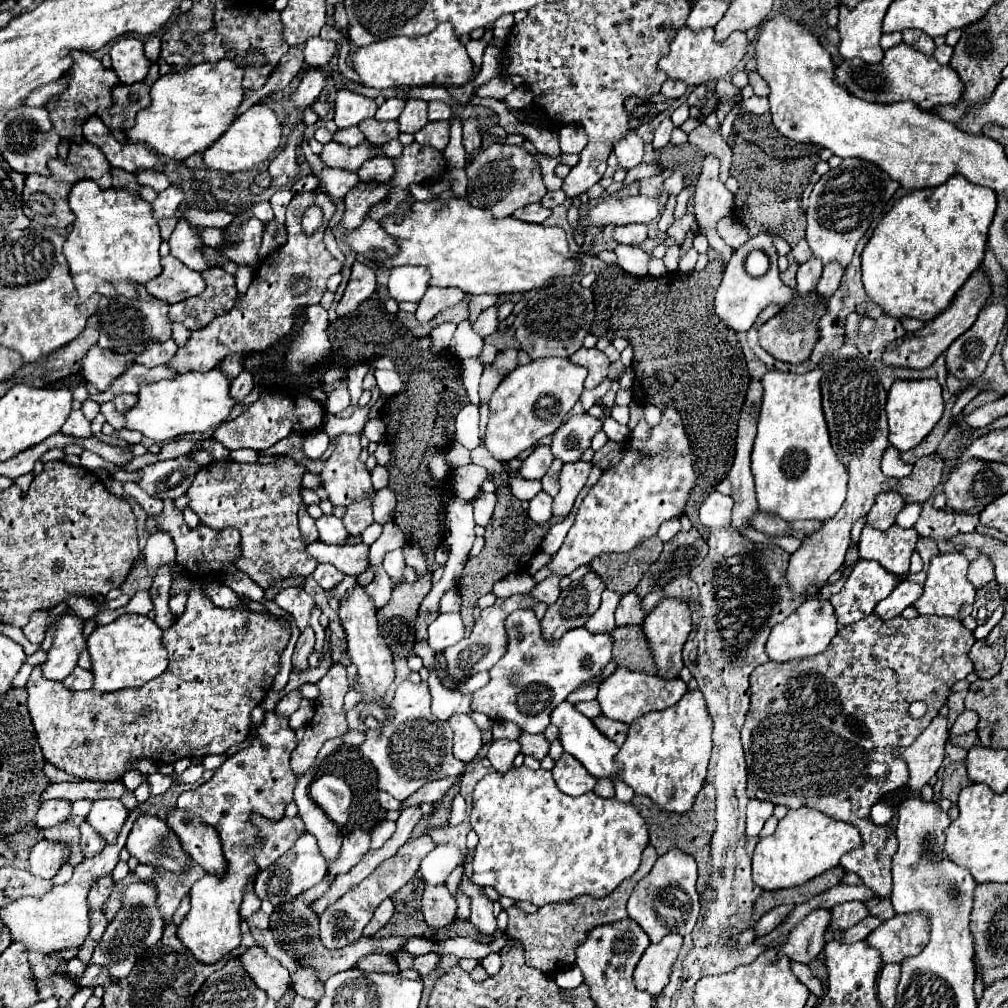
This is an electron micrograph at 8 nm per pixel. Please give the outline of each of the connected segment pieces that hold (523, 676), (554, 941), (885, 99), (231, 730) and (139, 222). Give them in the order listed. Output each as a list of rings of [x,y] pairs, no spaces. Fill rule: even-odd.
[[[517,610],[505,620],[507,652],[489,670],[491,680],[471,698],[471,710],[489,716],[491,720],[509,720],[527,734],[539,734],[549,726],[551,710],[561,704],[573,690],[585,686],[611,660],[609,634],[589,634],[585,628],[575,628],[559,640],[545,640],[541,620],[533,610]]]
[[[647,846],[643,850],[643,860],[639,870],[625,882],[621,882],[609,896],[605,898],[593,898],[593,896],[579,896],[573,898],[569,902],[553,902],[547,906],[541,906],[537,912],[533,914],[523,914],[519,908],[511,906],[507,908],[509,914],[509,928],[507,928],[507,936],[519,940],[523,944],[523,952],[525,952],[525,960],[527,966],[533,966],[545,974],[555,974],[563,968],[569,968],[575,964],[575,952],[579,948],[581,942],[585,942],[587,934],[591,928],[603,926],[603,924],[613,924],[617,920],[627,918],[627,900],[629,894],[633,890],[633,886],[645,878],[649,874],[649,870],[653,868],[653,862],[657,860],[657,852],[653,850],[653,846]]]
[[[907,44],[889,48],[883,60],[873,66],[857,58],[843,60],[843,64],[837,66],[835,76],[839,84],[843,84],[851,94],[855,94],[861,100],[881,102],[881,104],[911,100],[923,110],[931,110],[943,104],[955,106],[963,100],[963,92],[965,92],[965,84],[961,82],[959,74],[951,66],[941,66],[933,56],[921,54],[919,50],[909,48]]]
[[[193,580],[193,588],[189,592],[185,612],[173,622],[173,626],[165,628],[163,636],[161,636],[163,648],[169,654],[169,666],[161,676],[147,682],[145,686],[141,686],[137,690],[117,690],[117,692],[109,692],[109,694],[97,694],[95,690],[73,692],[73,690],[67,690],[61,682],[45,680],[41,676],[41,670],[33,668],[33,672],[29,676],[29,682],[27,682],[27,692],[29,692],[27,710],[29,710],[29,716],[33,720],[37,740],[41,742],[41,752],[43,752],[45,760],[49,764],[53,764],[55,768],[65,770],[67,774],[71,774],[71,776],[75,776],[79,780],[95,780],[95,782],[117,782],[117,780],[121,780],[123,774],[129,770],[131,762],[135,762],[135,760],[151,760],[157,766],[161,766],[161,764],[175,764],[181,758],[203,758],[203,756],[209,756],[209,754],[225,754],[233,744],[239,744],[239,742],[243,742],[247,738],[249,724],[251,724],[249,714],[251,714],[253,706],[261,704],[261,700],[267,696],[267,690],[271,688],[273,676],[277,674],[277,668],[279,668],[279,656],[285,650],[285,646],[289,642],[289,636],[291,636],[291,620],[287,616],[273,616],[273,614],[251,612],[251,610],[221,610],[203,592],[201,582]]]
[[[79,180],[73,184],[69,192],[69,208],[75,214],[75,222],[73,222],[73,230],[69,232],[63,244],[63,254],[69,262],[69,270],[78,292],[79,305],[83,304],[91,294],[103,294],[107,298],[117,294],[127,298],[137,298],[135,284],[145,284],[161,274],[159,224],[153,218],[151,204],[145,202],[137,192],[119,190],[119,188],[103,190],[93,180]]]

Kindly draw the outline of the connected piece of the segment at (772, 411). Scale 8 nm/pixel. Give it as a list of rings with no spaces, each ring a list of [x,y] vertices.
[[[843,334],[831,342],[821,362],[807,374],[783,374],[767,372],[761,382],[765,388],[757,436],[751,454],[751,470],[755,476],[755,492],[759,510],[775,514],[785,522],[795,520],[831,520],[847,490],[847,470],[837,462],[837,454],[829,442],[829,430],[821,410],[819,382],[823,378],[823,366],[835,350],[843,346]]]

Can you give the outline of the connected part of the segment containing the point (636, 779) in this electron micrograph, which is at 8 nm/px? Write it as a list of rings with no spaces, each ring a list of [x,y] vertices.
[[[701,690],[687,692],[681,698],[681,702],[677,702],[671,708],[665,708],[661,712],[643,714],[629,726],[627,740],[621,746],[619,754],[615,756],[615,762],[621,768],[619,778],[625,784],[629,784],[635,790],[635,794],[649,796],[659,810],[675,812],[675,814],[683,814],[683,812],[691,810],[693,800],[695,800],[697,792],[701,790],[701,786],[705,782],[705,774],[707,774],[707,764],[709,764],[709,756],[711,756],[711,728],[713,728],[713,722],[709,718]]]

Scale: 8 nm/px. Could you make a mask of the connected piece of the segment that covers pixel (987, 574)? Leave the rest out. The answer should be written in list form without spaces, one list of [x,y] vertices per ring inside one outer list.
[[[979,554],[973,562],[971,562],[971,568],[969,568],[969,574],[967,574],[967,578],[969,578],[969,582],[975,586],[975,588],[981,588],[981,586],[985,586],[985,584],[989,584],[991,580],[993,580],[993,566],[989,566],[989,560],[983,556],[983,554]]]

